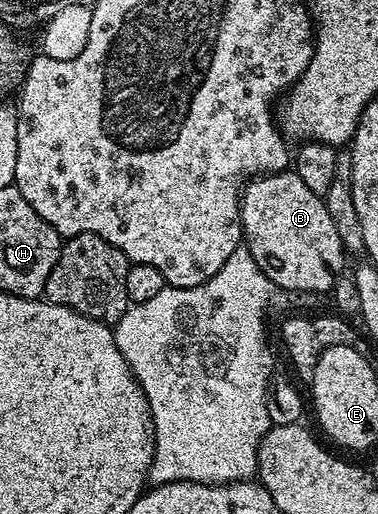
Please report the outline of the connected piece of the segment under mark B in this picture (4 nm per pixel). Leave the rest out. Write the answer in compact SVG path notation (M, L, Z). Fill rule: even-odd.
M295 171L261 175L244 186L241 232L255 263L259 263L278 290L328 294L342 276L347 254L325 206L325 198L310 191Z

